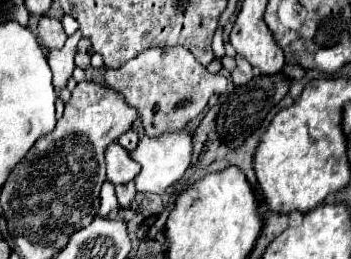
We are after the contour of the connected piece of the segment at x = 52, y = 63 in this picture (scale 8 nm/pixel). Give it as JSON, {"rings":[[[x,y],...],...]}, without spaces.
{"rings":[[[75,31],[73,35],[67,37],[67,41],[65,41],[65,45],[63,45],[61,49],[49,51],[47,61],[49,61],[49,67],[51,67],[51,71],[53,71],[55,91],[63,89],[65,83],[67,83],[67,79],[69,79],[71,73],[73,73],[73,67],[75,67],[73,57],[75,57],[75,49],[77,49],[79,39],[81,39],[81,31]]]}

